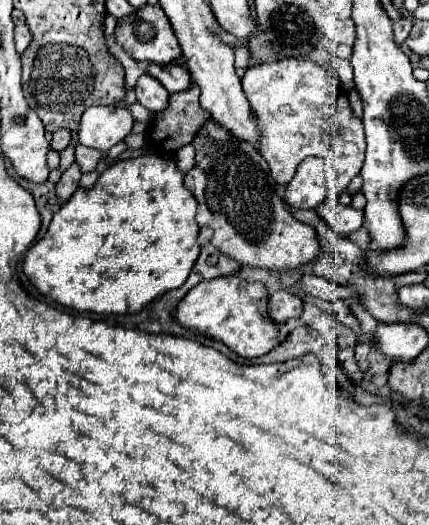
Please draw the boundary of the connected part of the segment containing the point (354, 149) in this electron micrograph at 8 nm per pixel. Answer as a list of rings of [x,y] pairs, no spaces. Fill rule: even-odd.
[[[286,59],[282,63],[246,69],[242,87],[252,109],[256,111],[262,131],[260,155],[268,161],[274,181],[280,185],[290,183],[300,161],[306,157],[320,157],[326,185],[324,201],[339,201],[340,194],[360,173],[366,141],[362,121],[352,109],[350,115],[338,115],[336,83],[326,69],[310,59]]]

